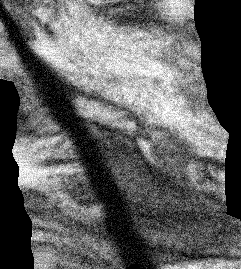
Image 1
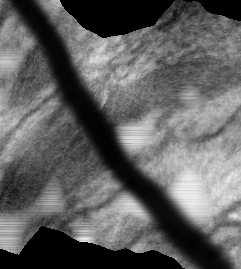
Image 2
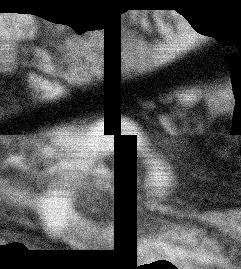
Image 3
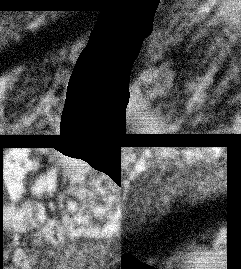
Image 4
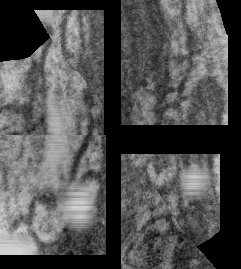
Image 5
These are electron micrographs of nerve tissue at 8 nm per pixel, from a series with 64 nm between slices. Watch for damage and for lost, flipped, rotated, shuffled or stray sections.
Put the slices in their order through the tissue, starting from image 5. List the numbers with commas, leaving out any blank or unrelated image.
5, 2, 3, 1, 4

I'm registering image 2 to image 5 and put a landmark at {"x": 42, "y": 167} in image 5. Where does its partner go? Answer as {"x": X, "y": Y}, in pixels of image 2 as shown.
{"x": 184, "y": 162}

